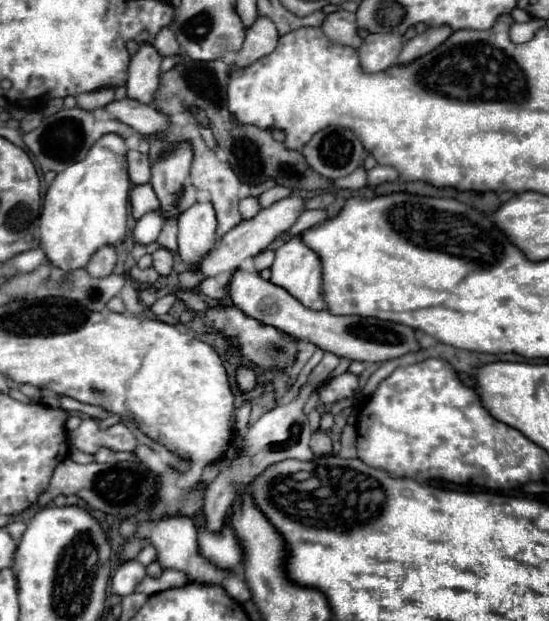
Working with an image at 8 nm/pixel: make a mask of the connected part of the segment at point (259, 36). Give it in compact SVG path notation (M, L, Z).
M258 17L256 23L246 31L246 41L234 57L234 67L248 67L264 55L270 55L278 45L278 29L268 17Z

